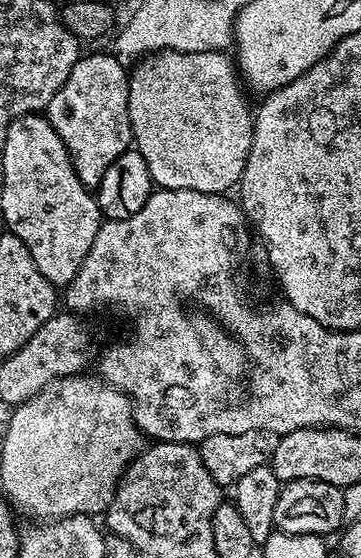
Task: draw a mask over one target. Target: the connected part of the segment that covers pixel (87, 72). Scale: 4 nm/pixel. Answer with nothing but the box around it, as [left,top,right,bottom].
[46,55,133,190]

